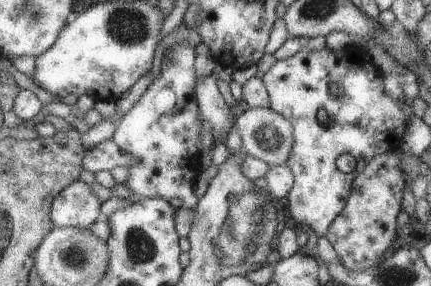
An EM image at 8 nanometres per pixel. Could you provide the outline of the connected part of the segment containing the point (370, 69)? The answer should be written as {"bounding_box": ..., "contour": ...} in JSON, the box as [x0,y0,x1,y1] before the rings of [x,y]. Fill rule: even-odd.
{"bounding_box":[261,44,411,237],"contour":[[[355,44],[341,51],[329,51],[326,47],[308,51],[303,47],[293,56],[277,60],[261,77],[268,95],[268,107],[285,117],[293,130],[292,146],[285,163],[293,174],[293,185],[286,195],[289,214],[298,227],[307,226],[317,237],[325,237],[327,227],[345,207],[351,182],[363,171],[367,162],[385,151],[395,150],[391,145],[399,141],[403,124],[411,117],[408,105],[391,99],[385,93],[382,78],[368,52],[360,51]],[[329,83],[339,87],[339,97],[329,95]],[[341,153],[349,153],[355,159],[355,167],[349,173],[342,173],[335,166],[335,159]]]}

